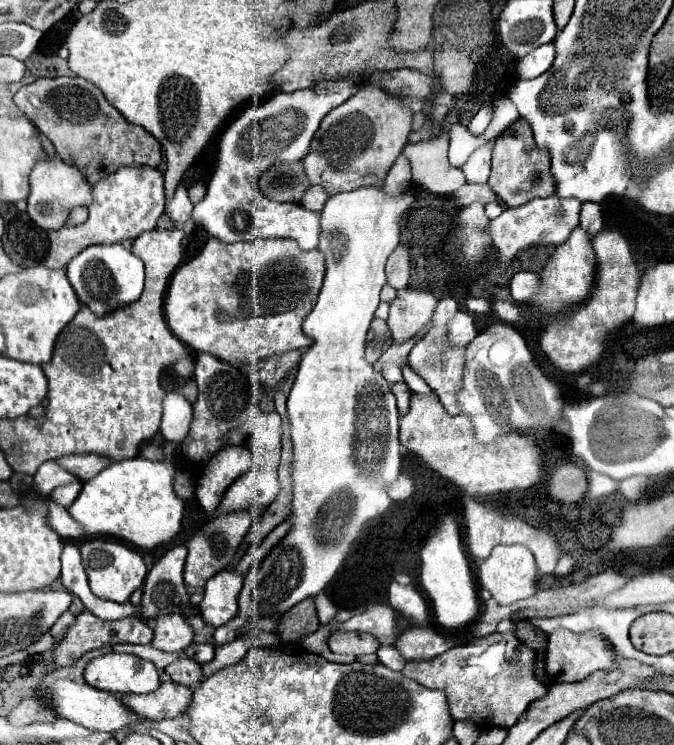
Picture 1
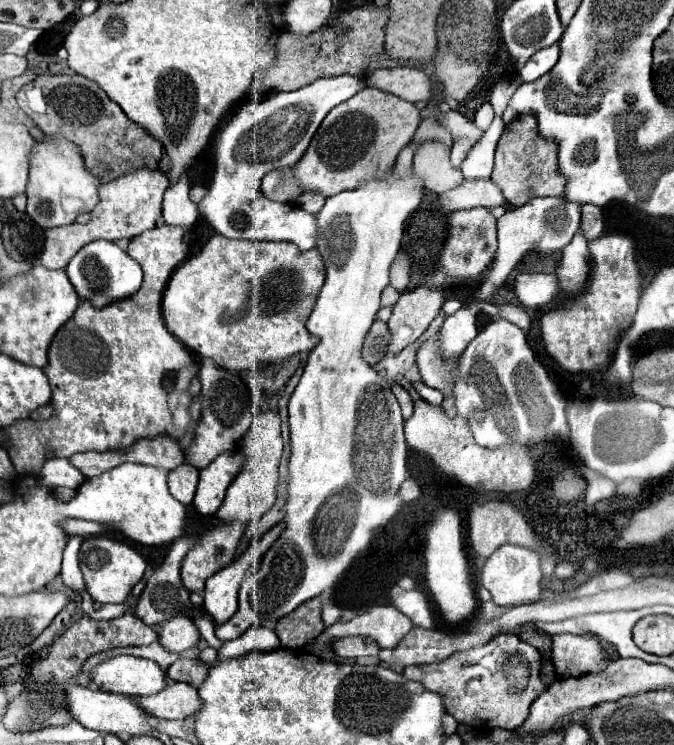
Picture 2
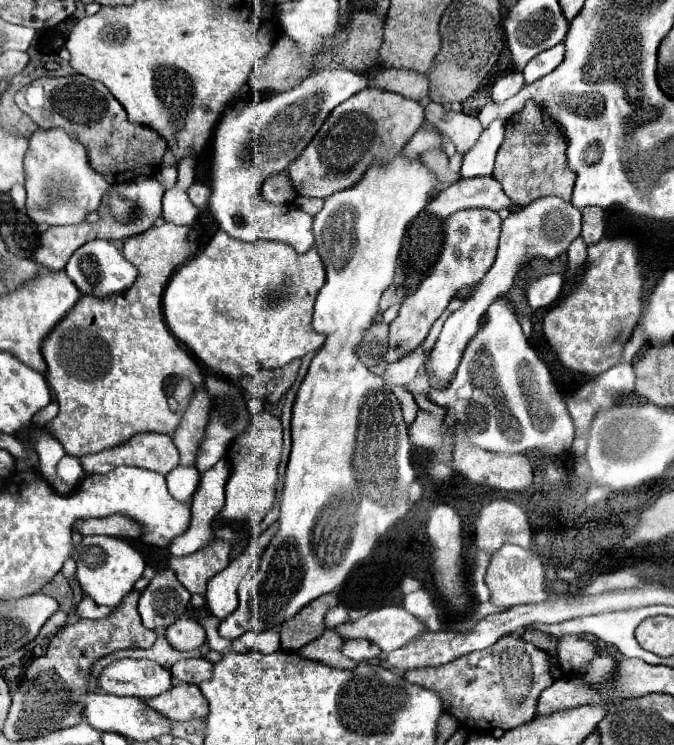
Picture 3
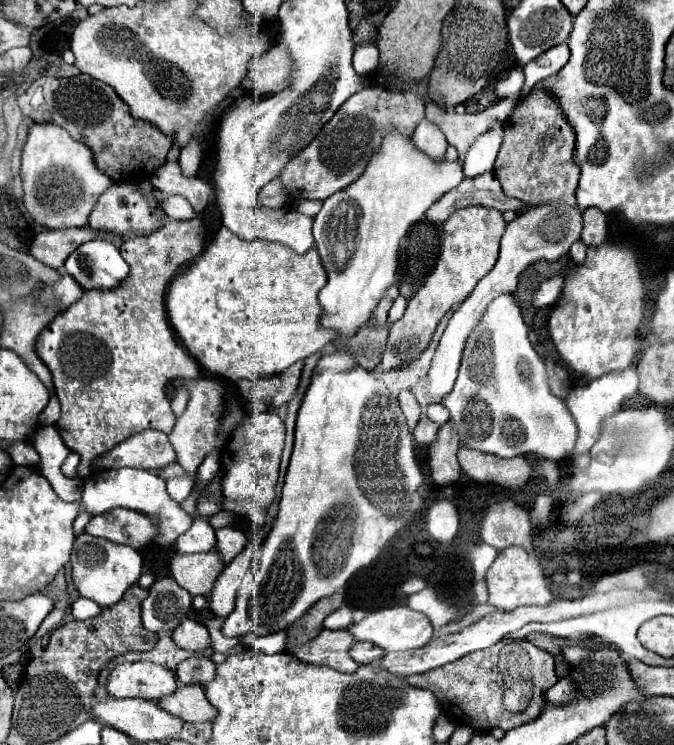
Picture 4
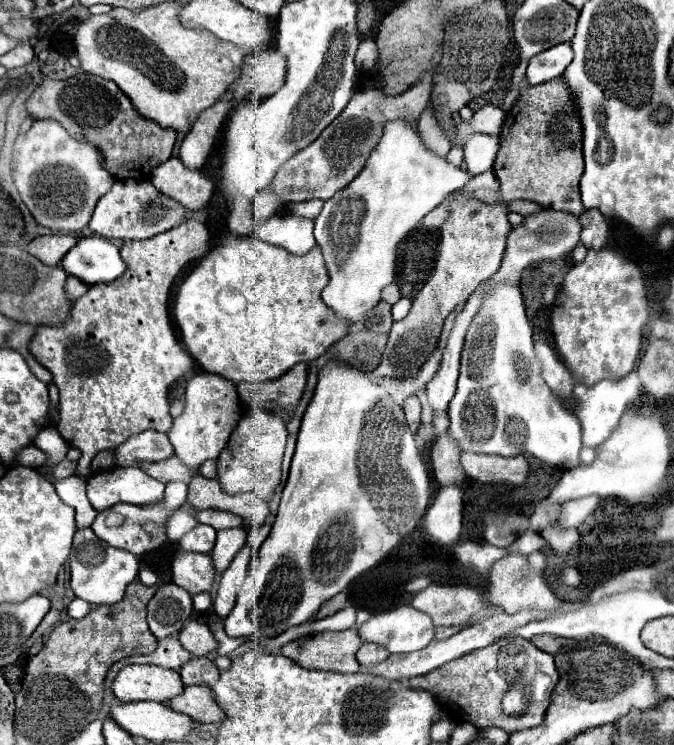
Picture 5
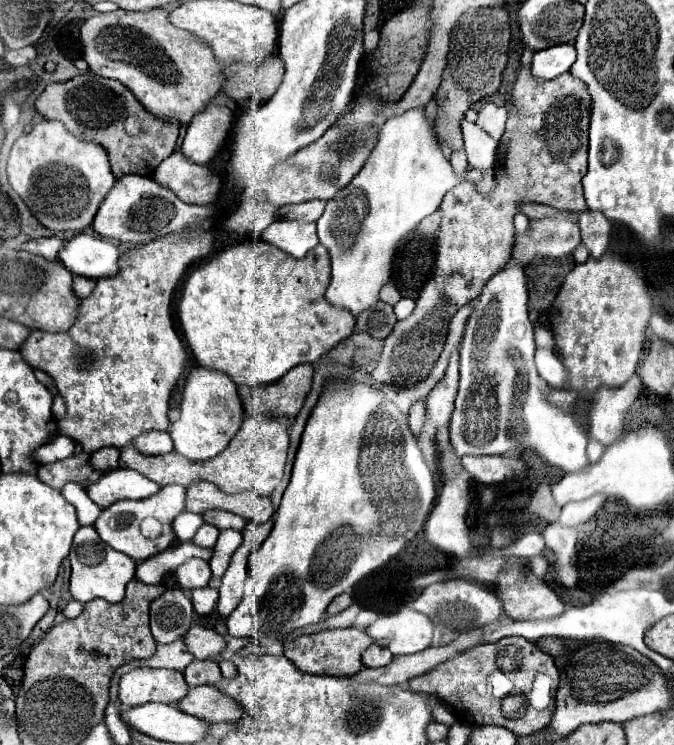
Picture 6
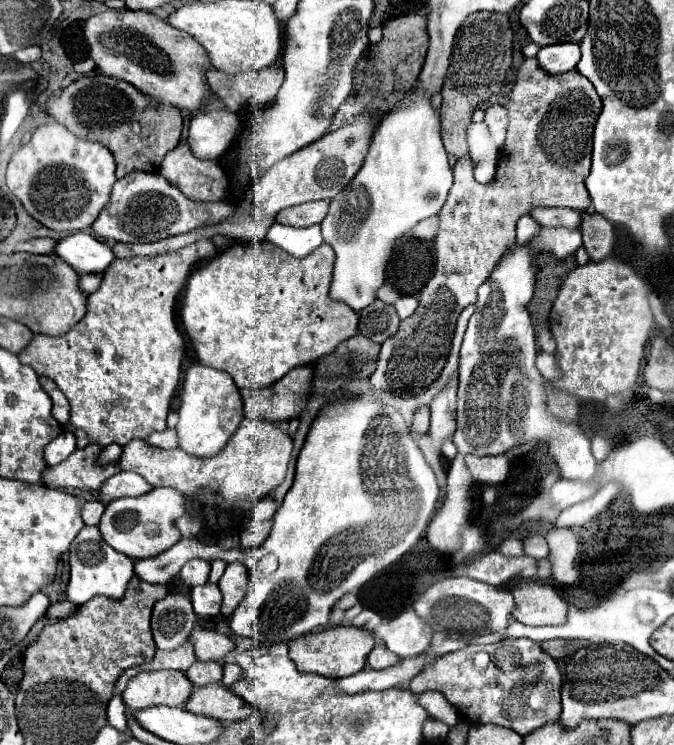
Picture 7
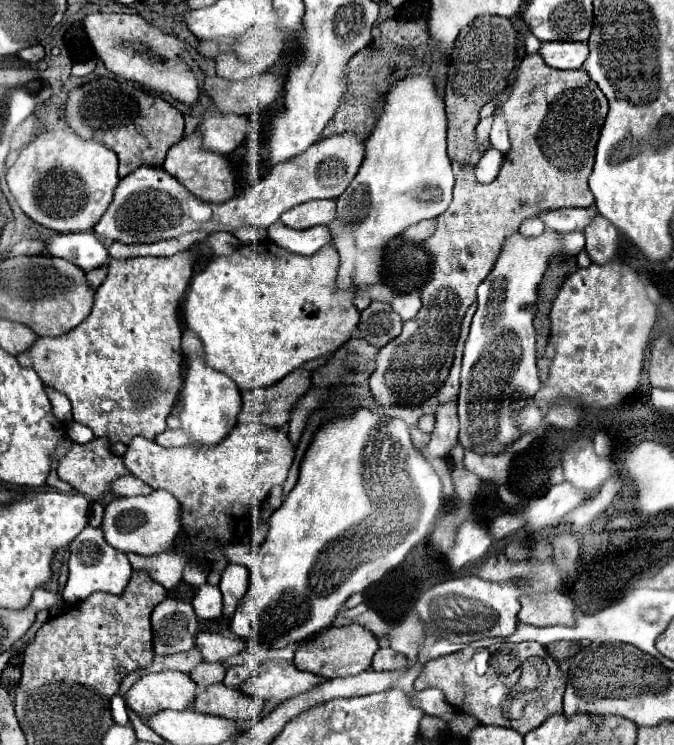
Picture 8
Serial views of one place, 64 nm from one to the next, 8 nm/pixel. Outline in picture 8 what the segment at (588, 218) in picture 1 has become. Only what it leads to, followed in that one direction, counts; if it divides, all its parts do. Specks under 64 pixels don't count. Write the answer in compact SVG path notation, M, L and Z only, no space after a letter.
M596 214L584 228L584 236L586 236L586 252L592 262L604 264L616 254L618 230L608 220L604 220L604 216Z

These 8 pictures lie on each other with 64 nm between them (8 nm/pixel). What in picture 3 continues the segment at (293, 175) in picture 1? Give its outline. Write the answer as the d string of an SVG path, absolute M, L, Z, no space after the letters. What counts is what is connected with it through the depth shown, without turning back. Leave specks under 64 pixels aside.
M278 172L278 174L272 174L266 182L264 182L264 198L268 202L280 202L280 204L286 204L286 202L294 202L296 200L296 190L288 178L288 172Z

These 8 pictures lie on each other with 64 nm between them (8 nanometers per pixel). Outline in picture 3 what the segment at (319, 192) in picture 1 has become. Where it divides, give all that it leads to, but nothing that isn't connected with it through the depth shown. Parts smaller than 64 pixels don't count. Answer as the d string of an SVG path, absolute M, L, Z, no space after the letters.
M298 196L296 198L296 206L302 208L304 212L308 212L310 216L316 216L320 212L322 204L324 204L322 198L306 198L306 196Z

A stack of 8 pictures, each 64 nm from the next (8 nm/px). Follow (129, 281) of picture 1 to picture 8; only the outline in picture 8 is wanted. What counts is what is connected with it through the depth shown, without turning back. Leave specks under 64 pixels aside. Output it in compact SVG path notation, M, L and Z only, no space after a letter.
M74 232L74 234L56 234L46 238L50 256L64 258L76 264L80 270L88 272L102 268L110 262L106 246L92 232Z

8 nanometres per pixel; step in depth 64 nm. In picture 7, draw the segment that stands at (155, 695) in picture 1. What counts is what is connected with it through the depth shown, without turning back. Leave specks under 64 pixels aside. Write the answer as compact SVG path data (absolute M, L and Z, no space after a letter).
M208 684L202 688L194 688L188 702L184 704L184 710L192 714L202 714L208 718L214 718L218 722L238 722L242 718L248 718L254 714L254 708L244 704L242 700L218 684Z

